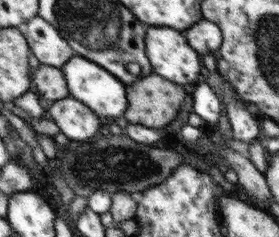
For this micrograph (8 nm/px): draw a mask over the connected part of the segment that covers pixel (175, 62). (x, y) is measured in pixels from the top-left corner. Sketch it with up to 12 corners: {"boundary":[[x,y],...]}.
{"boundary":[[149,26],[153,70],[177,84],[201,74],[201,56],[185,36]]}

